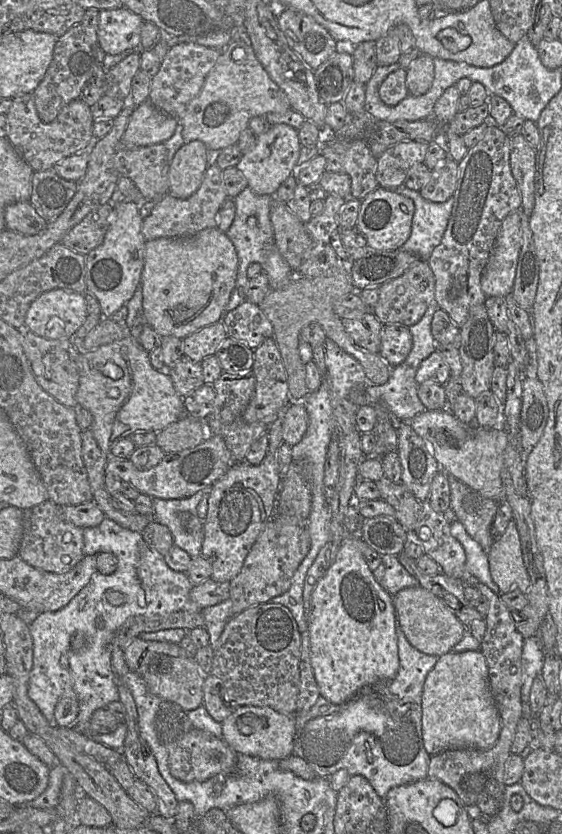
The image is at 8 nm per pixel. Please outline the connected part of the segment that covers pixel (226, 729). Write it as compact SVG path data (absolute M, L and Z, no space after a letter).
M239 706L221 723L222 738L237 754L266 760L281 760L293 754L294 715L267 706Z

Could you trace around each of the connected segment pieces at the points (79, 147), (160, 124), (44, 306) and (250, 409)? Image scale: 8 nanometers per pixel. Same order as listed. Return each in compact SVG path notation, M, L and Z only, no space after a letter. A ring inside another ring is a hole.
M27 93L12 99L12 105L6 117L6 138L34 172L53 168L64 158L84 150L91 139L95 138L91 107L80 98L64 106L53 122L44 123L38 116L33 94Z
M150 100L134 107L122 138L128 149L164 143L172 137L179 120L154 106Z
M57 288L31 303L24 326L47 339L73 339L87 315L84 293Z
M273 337L267 338L254 349L252 371L256 380L255 390L242 418L247 423L262 422L270 425L293 402L289 395L286 369Z

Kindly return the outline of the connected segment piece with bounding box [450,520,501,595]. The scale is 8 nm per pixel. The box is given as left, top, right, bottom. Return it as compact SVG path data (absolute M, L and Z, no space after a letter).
M458 520L450 524L451 535L462 545L466 555L465 571L477 581L485 584L495 594L500 595L500 590L494 583L490 570L488 553L466 531Z

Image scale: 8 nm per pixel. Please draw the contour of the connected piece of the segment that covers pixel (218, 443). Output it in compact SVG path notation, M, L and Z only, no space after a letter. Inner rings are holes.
M211 435L195 447L165 454L157 465L148 470L138 469L129 459L110 457L106 472L130 483L140 493L152 499L181 499L202 489L209 489L232 464L232 457L224 439L219 435Z

